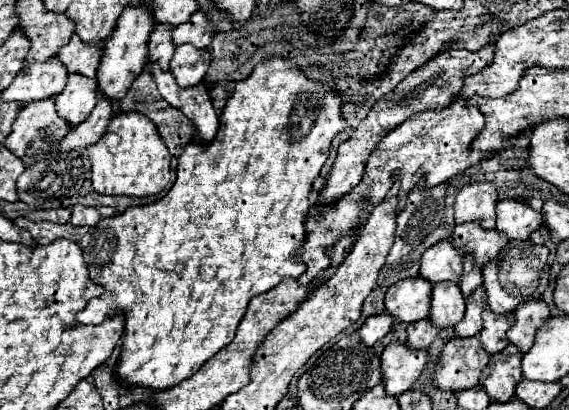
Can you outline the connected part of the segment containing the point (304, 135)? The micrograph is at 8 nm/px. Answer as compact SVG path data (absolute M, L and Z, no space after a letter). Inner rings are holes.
M271 58L263 64L259 64L253 74L247 80L237 82L233 96L223 108L221 114L221 126L213 142L201 144L201 142L191 142L185 152L179 156L179 166L177 166L177 180L173 188L163 196L163 200L157 200L155 204L149 206L135 206L127 208L123 214L117 214L113 218L101 220L93 232L89 244L83 248L83 260L85 266L89 268L89 278L97 284L103 286L111 296L113 304L117 310L123 310L125 316L125 334L123 334L123 344L119 350L117 366L115 366L115 376L119 378L121 384L127 386L141 386L151 392L159 390L169 390L177 386L181 380L187 380L193 376L205 362L207 358L213 358L221 348L233 342L235 330L245 316L247 304L253 296L265 294L271 288L275 288L283 278L299 278L305 272L305 266L301 262L295 262L291 258L291 252L295 252L295 246L303 242L305 234L305 214L309 210L309 192L313 186L313 180L319 176L327 156L329 156L329 146L331 140L347 126L347 122L341 118L341 96L335 90L325 90L323 84L307 80L301 70L295 68L291 60L285 58Z

